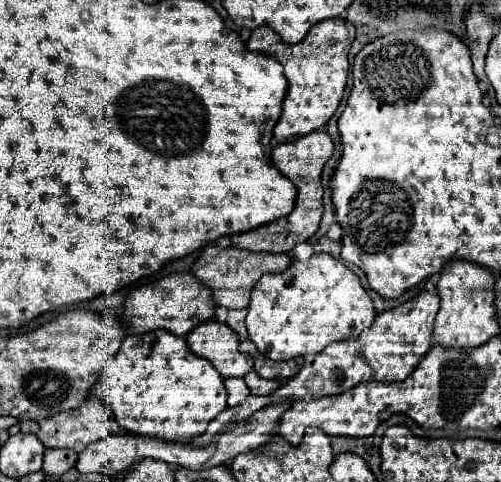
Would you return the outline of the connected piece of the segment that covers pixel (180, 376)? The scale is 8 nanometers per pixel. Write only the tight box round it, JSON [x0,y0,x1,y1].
[103,330,227,442]

